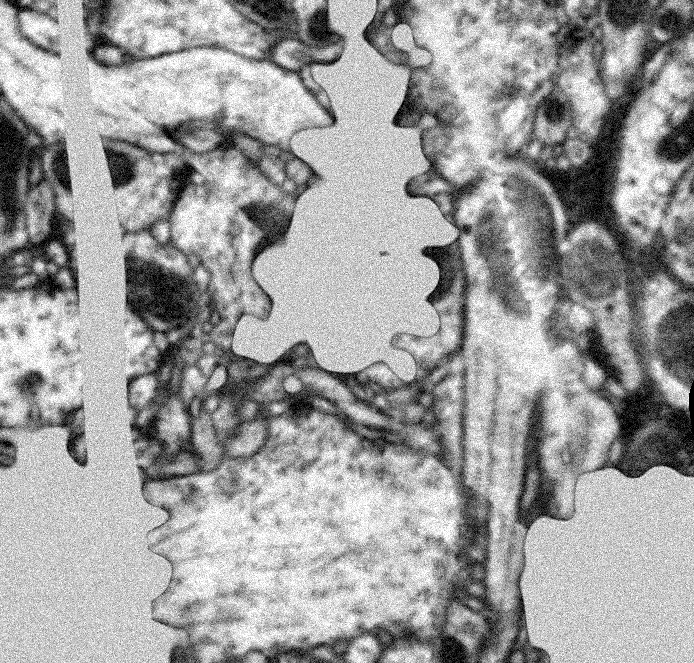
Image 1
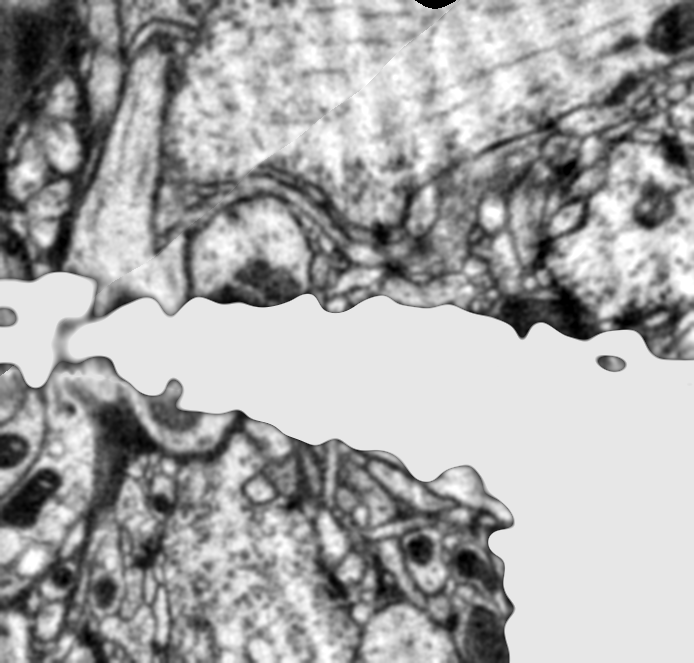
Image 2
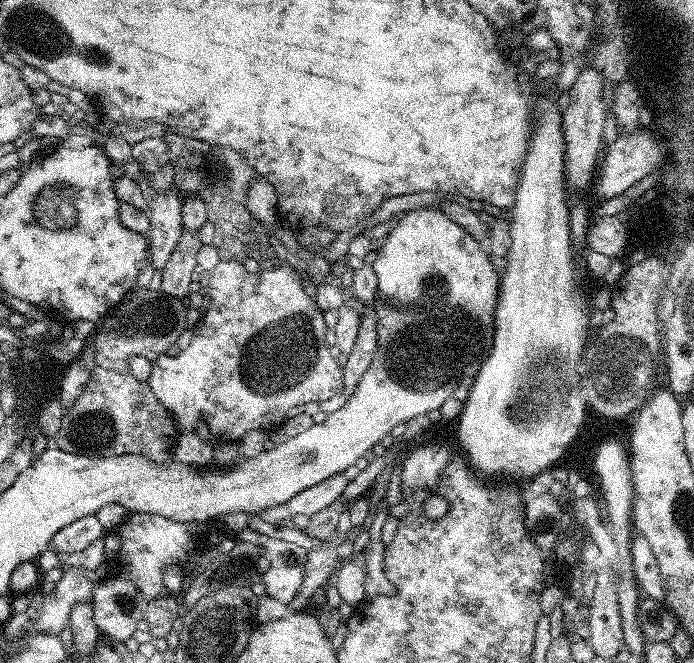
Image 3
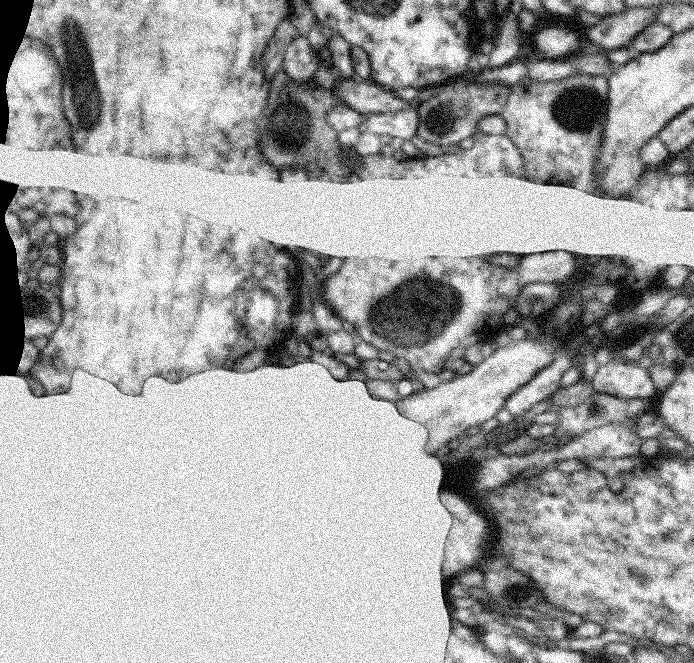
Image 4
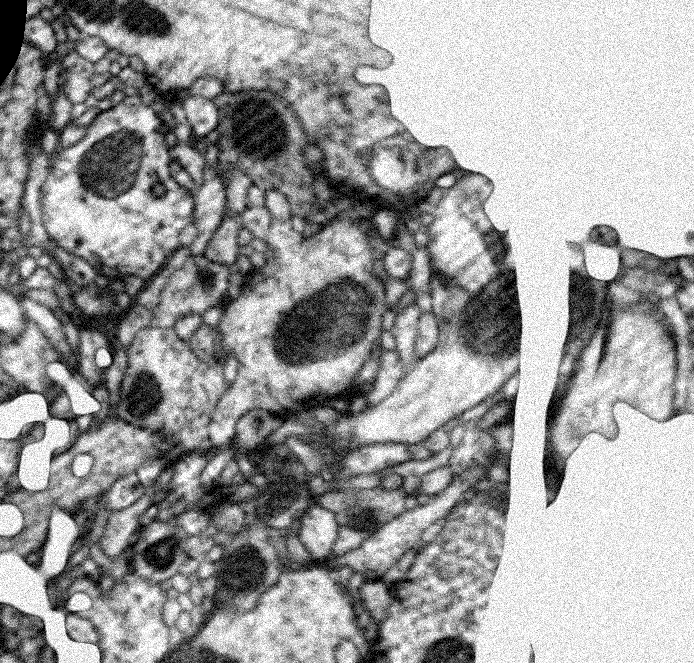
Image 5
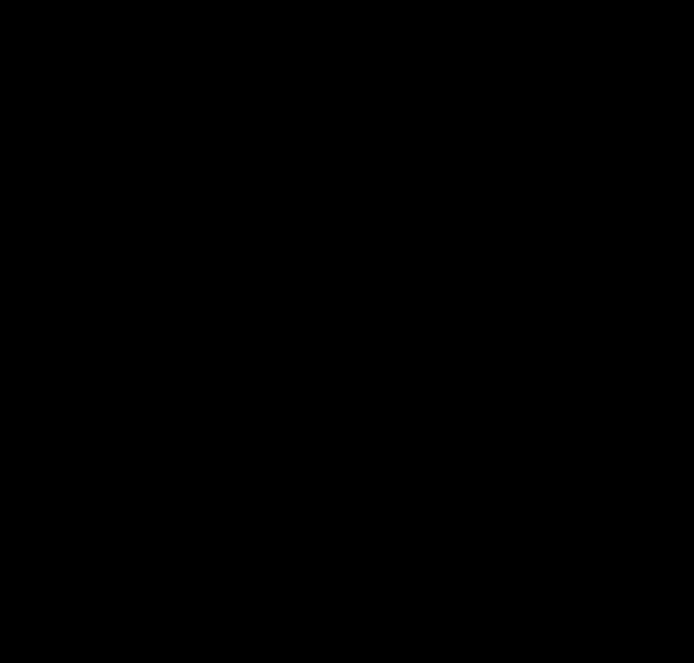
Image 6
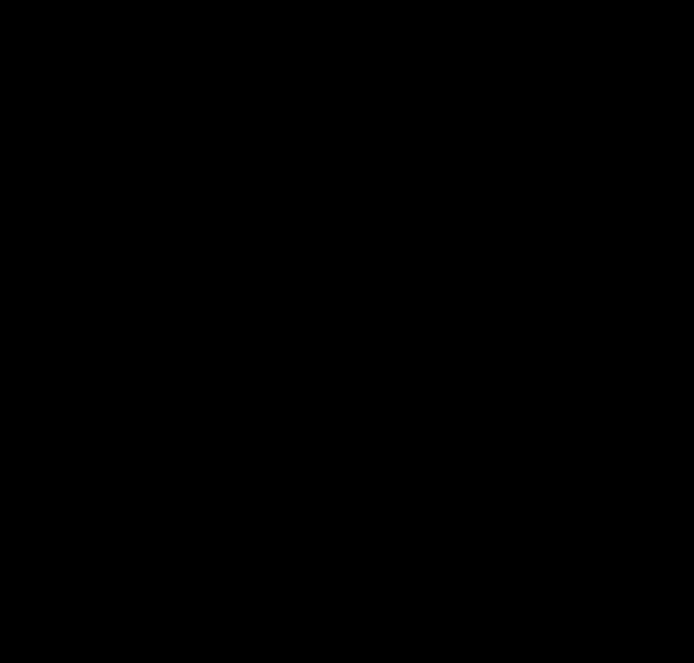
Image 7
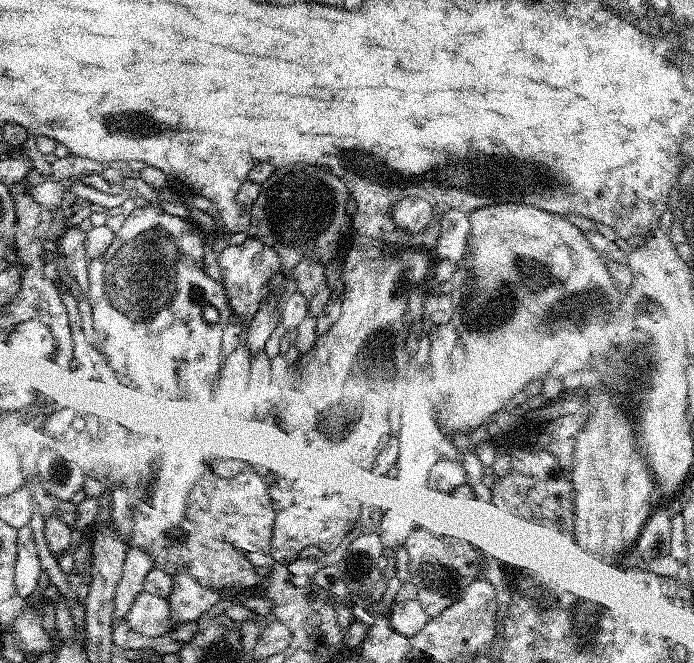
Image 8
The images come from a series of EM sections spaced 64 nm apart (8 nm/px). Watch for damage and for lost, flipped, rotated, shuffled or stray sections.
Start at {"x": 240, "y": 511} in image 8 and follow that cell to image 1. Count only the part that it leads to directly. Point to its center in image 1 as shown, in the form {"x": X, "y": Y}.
{"x": 132, "y": 186}

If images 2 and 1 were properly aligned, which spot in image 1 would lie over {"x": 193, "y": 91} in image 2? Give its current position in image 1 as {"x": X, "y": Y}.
{"x": 470, "y": 545}

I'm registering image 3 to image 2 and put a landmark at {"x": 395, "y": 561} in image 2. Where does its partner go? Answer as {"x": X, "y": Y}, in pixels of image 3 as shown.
{"x": 309, "y": 575}

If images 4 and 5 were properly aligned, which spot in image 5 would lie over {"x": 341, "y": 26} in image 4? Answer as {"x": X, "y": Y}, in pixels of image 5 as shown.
{"x": 156, "y": 147}

